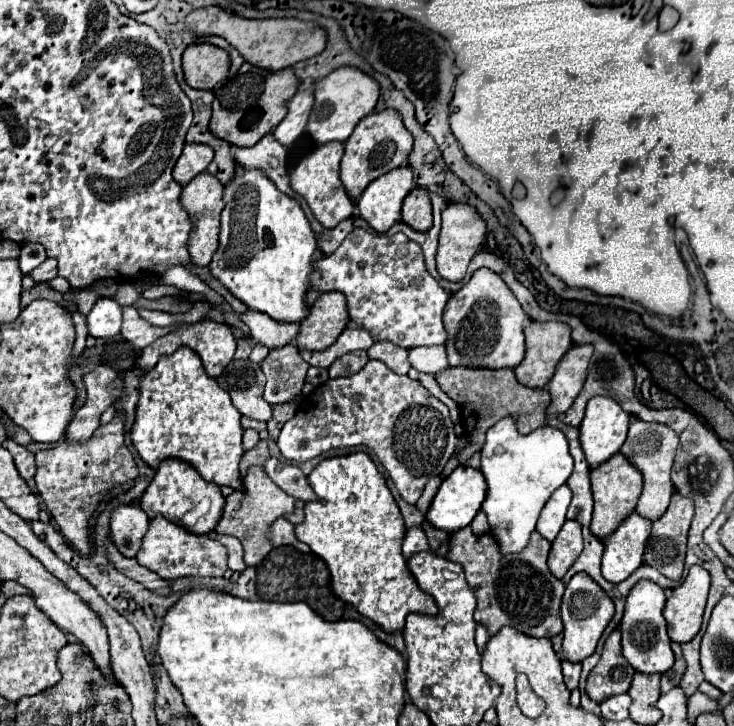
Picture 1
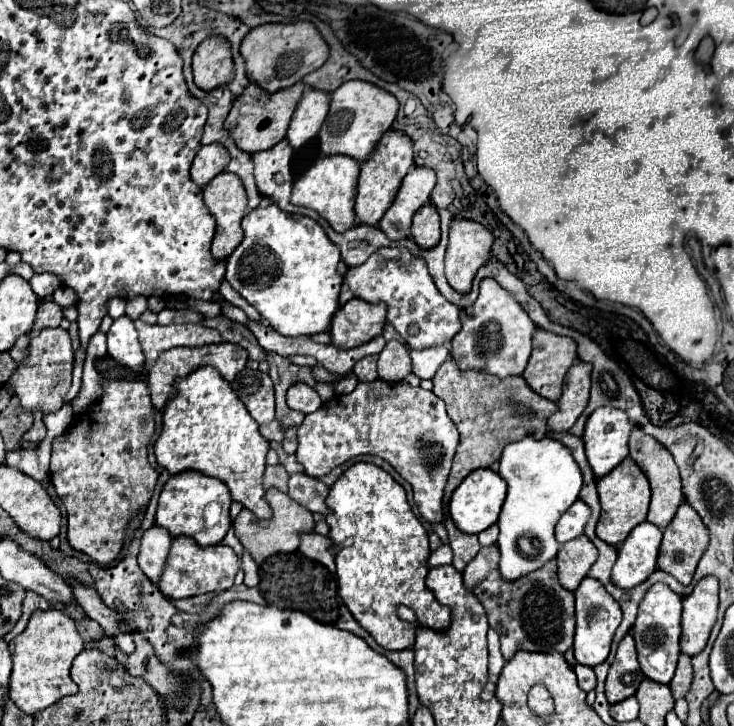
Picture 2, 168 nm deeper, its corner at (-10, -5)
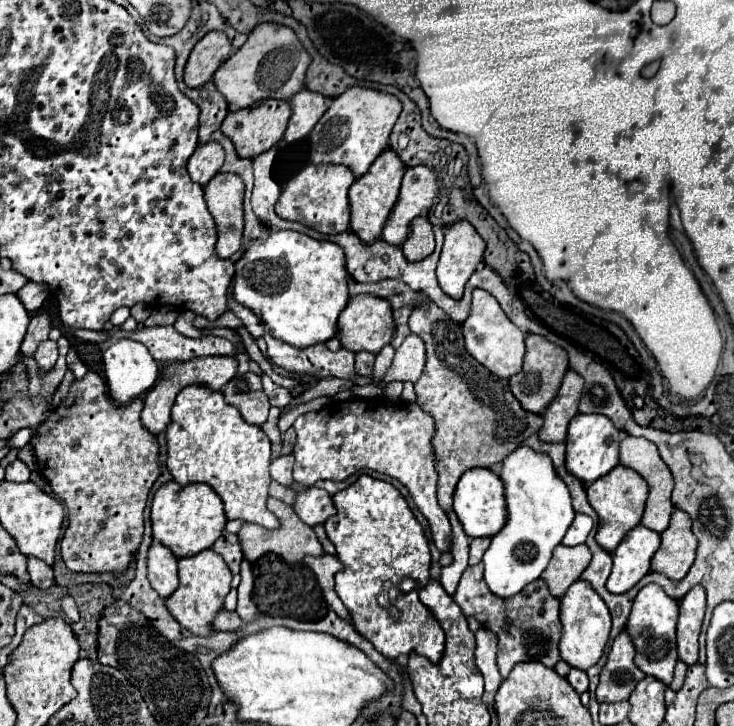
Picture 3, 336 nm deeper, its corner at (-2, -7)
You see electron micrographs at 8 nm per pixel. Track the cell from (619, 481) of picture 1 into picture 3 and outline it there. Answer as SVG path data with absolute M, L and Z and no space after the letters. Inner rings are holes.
M618 465L618 467L614 467L614 471L610 471L610 475L604 475L602 479L590 483L586 487L586 493L588 493L588 503L592 505L592 509L600 517L596 541L606 551L614 551L618 547L618 543L624 539L624 535L630 529L634 529L642 519L644 503L646 503L646 497L648 497L646 483L636 471Z

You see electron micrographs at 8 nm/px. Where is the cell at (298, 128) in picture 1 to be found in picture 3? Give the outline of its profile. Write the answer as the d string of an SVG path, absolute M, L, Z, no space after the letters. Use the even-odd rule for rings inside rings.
M308 89L298 91L290 99L290 105L292 105L292 117L290 117L288 129L284 133L286 143L304 139L328 109L326 99L320 93L314 93Z

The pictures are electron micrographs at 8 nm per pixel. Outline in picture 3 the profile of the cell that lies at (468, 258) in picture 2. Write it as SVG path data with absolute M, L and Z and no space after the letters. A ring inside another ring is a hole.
M458 221L446 229L436 269L438 283L446 295L452 299L462 297L464 285L474 273L476 265L482 261L484 249L484 239L468 221Z

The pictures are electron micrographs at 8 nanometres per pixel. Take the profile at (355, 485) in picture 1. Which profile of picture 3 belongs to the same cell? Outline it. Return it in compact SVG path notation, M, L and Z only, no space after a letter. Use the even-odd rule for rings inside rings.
M360 475L354 485L338 491L332 499L338 513L336 519L328 519L324 527L344 565L336 575L336 593L350 611L352 625L386 659L398 659L416 651L436 665L444 651L444 631L428 607L420 603L416 589L410 593L398 589L404 577L412 577L418 587L424 587L430 579L432 561L424 529L416 521L406 499L394 485L372 479L370 475ZM382 589L388 589L390 605L400 611L398 619L394 619L388 609L380 607L378 595Z

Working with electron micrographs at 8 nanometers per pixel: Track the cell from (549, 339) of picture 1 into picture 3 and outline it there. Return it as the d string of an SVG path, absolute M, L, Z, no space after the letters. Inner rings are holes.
M528 335L524 367L520 373L510 377L510 389L526 411L540 415L550 405L554 395L558 393L558 387L560 387L566 371L568 371L568 353L562 347L550 343L548 339L544 339L540 335Z

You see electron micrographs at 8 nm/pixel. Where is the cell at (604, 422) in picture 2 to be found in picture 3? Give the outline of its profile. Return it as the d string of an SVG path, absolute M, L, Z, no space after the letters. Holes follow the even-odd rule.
M578 413L568 427L566 437L566 469L576 479L582 479L582 483L592 483L606 473L610 473L618 465L618 443L620 443L620 431L612 425L612 421L606 415L582 415Z

